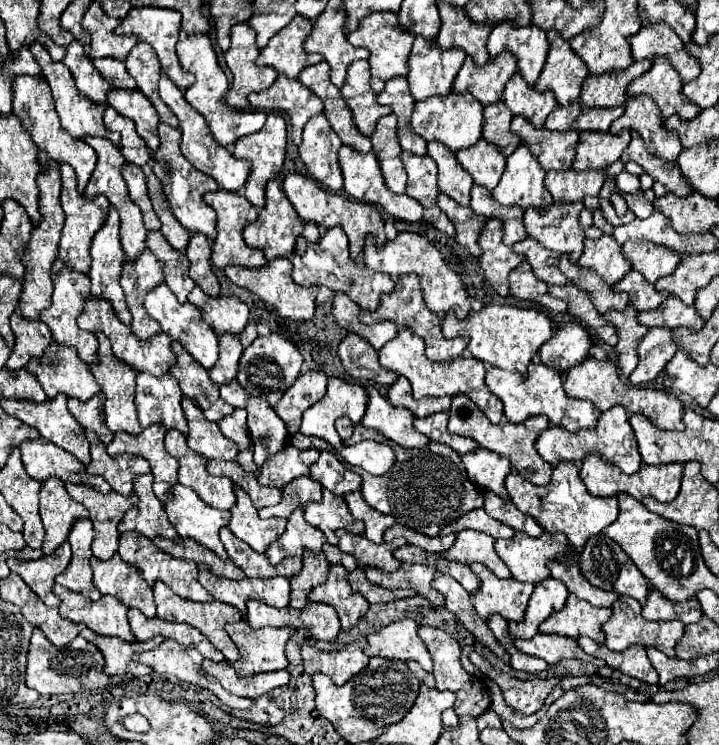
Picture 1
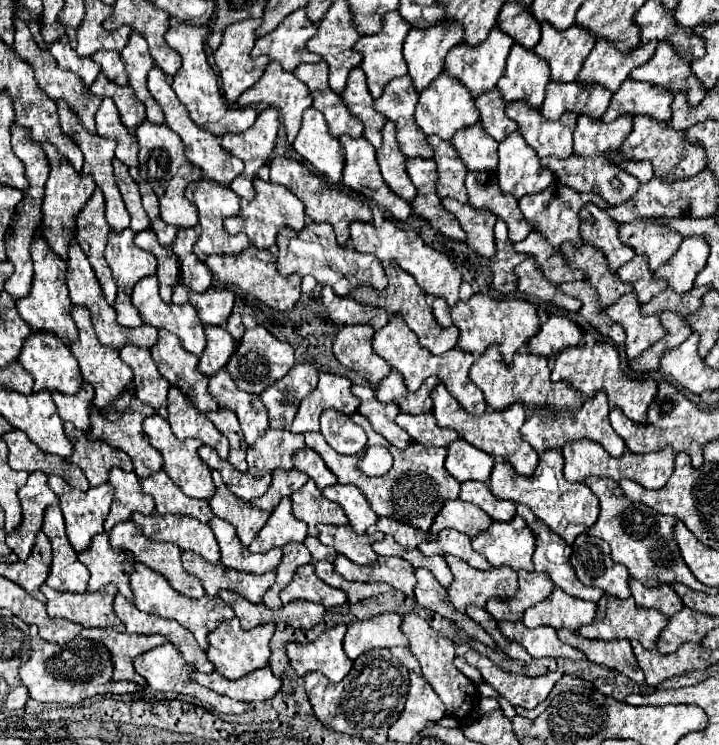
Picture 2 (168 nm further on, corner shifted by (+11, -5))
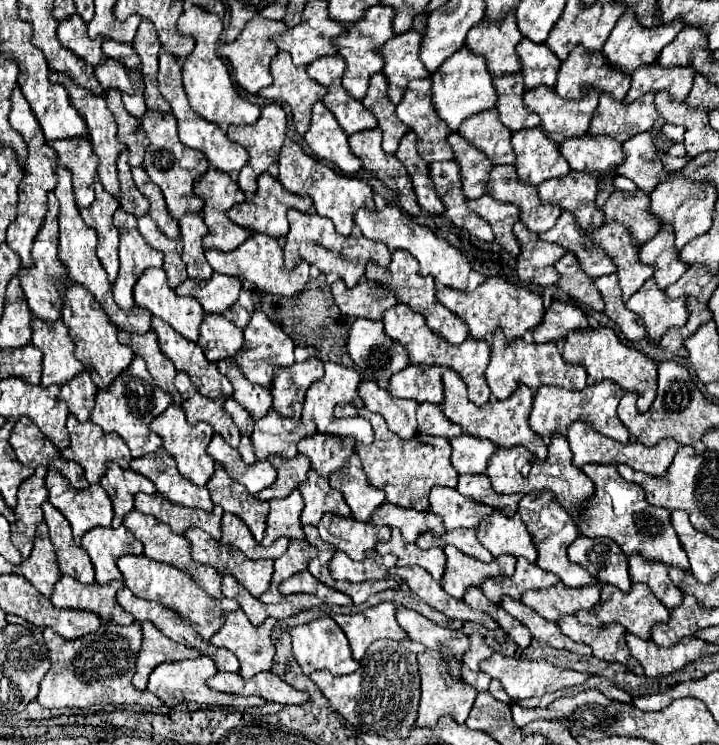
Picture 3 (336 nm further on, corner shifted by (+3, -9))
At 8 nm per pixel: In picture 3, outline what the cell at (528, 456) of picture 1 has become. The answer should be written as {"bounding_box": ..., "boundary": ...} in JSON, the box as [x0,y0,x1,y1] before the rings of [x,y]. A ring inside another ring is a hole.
{"bounding_box":[442,369,546,459],"boundary":[[[452,369],[442,371],[442,385],[444,385],[444,401],[442,401],[442,411],[444,415],[452,421],[458,423],[466,433],[488,439],[496,447],[514,447],[514,445],[524,445],[534,457],[544,459],[546,457],[546,443],[528,427],[528,415],[532,409],[532,389],[530,387],[518,387],[508,399],[498,401],[490,399],[482,407],[476,407],[466,393],[466,383],[460,379],[458,373]]]}

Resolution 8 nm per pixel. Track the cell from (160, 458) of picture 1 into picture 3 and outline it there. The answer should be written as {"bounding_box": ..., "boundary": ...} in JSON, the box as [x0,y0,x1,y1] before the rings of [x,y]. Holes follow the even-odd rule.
{"bounding_box":[90,355,172,457],"boundary":[[[138,355],[132,359],[128,369],[118,375],[118,379],[112,381],[112,387],[98,389],[96,393],[96,407],[92,409],[90,419],[104,429],[104,433],[118,433],[124,443],[130,447],[132,457],[142,457],[146,453],[156,451],[162,445],[162,439],[150,431],[150,421],[160,415],[168,403],[172,403],[172,397],[166,395],[166,391],[160,391],[156,387],[152,375],[146,369],[144,359]]]}

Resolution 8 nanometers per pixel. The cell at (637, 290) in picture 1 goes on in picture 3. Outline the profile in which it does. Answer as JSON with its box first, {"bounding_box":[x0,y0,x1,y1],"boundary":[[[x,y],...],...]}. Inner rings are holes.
{"bounding_box":[640,227,688,289],"boundary":[[[662,227],[648,243],[644,243],[644,247],[640,247],[640,261],[654,265],[654,279],[660,289],[676,283],[688,269],[688,265],[680,263],[672,231],[668,231],[668,227]]]}

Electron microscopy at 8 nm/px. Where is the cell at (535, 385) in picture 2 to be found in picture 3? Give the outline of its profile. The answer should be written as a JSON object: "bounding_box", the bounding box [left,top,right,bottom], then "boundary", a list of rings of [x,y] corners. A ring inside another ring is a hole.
{"bounding_box":[486,331,586,399],"boundary":[[[496,331],[492,335],[492,355],[486,369],[486,381],[496,399],[510,397],[518,383],[526,383],[532,391],[536,391],[540,385],[558,385],[580,391],[586,387],[586,369],[582,365],[564,363],[556,343],[526,343],[524,339],[508,341],[502,331]]]}

